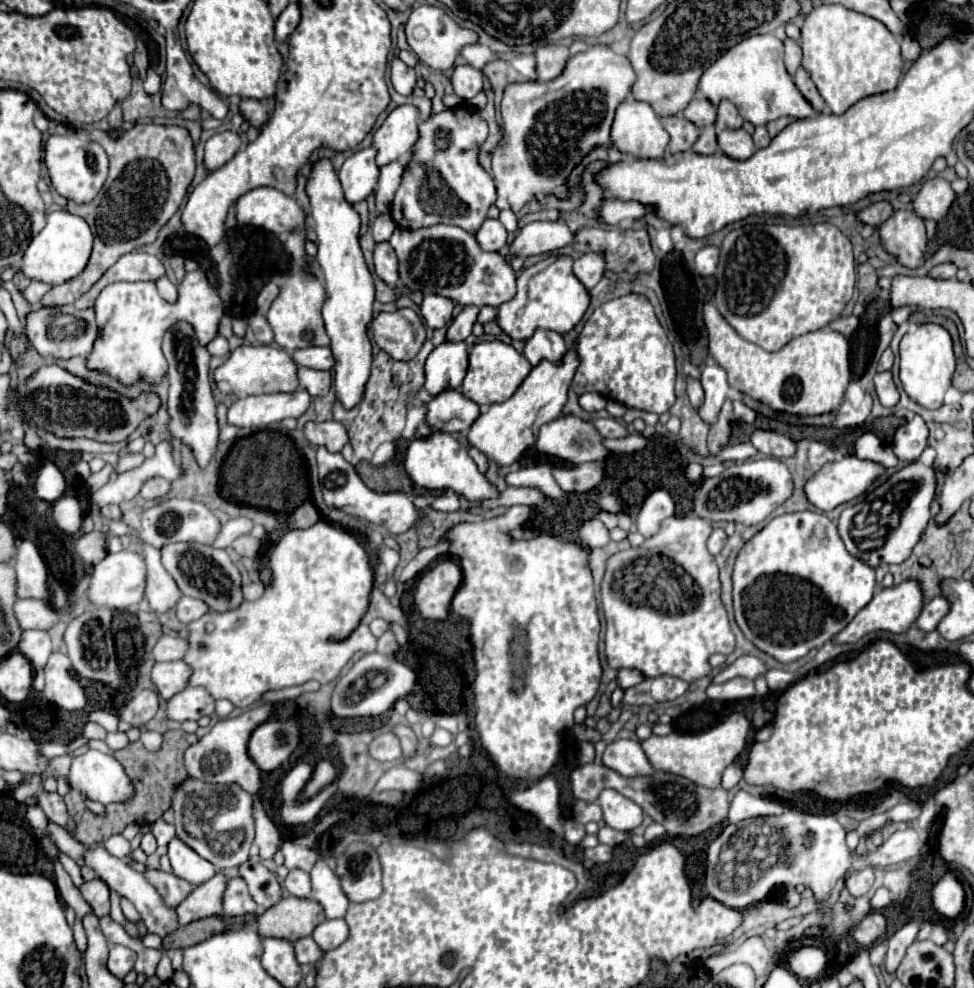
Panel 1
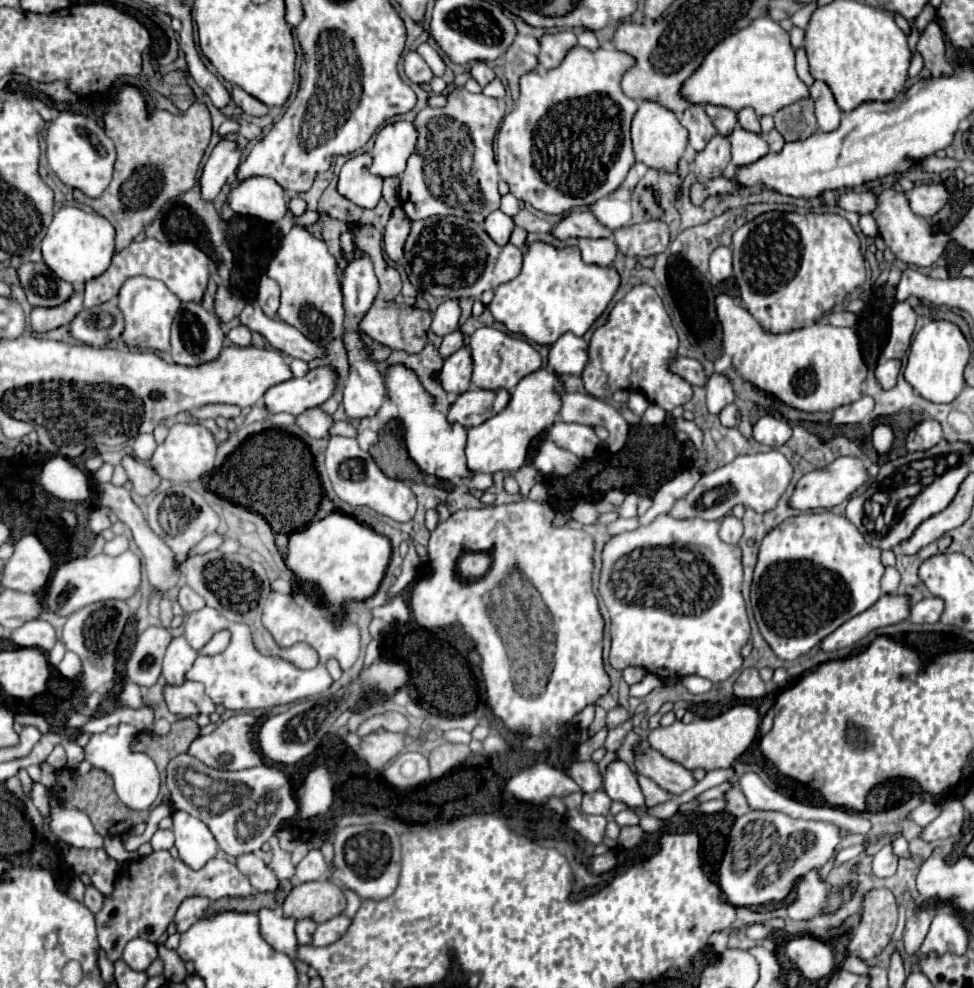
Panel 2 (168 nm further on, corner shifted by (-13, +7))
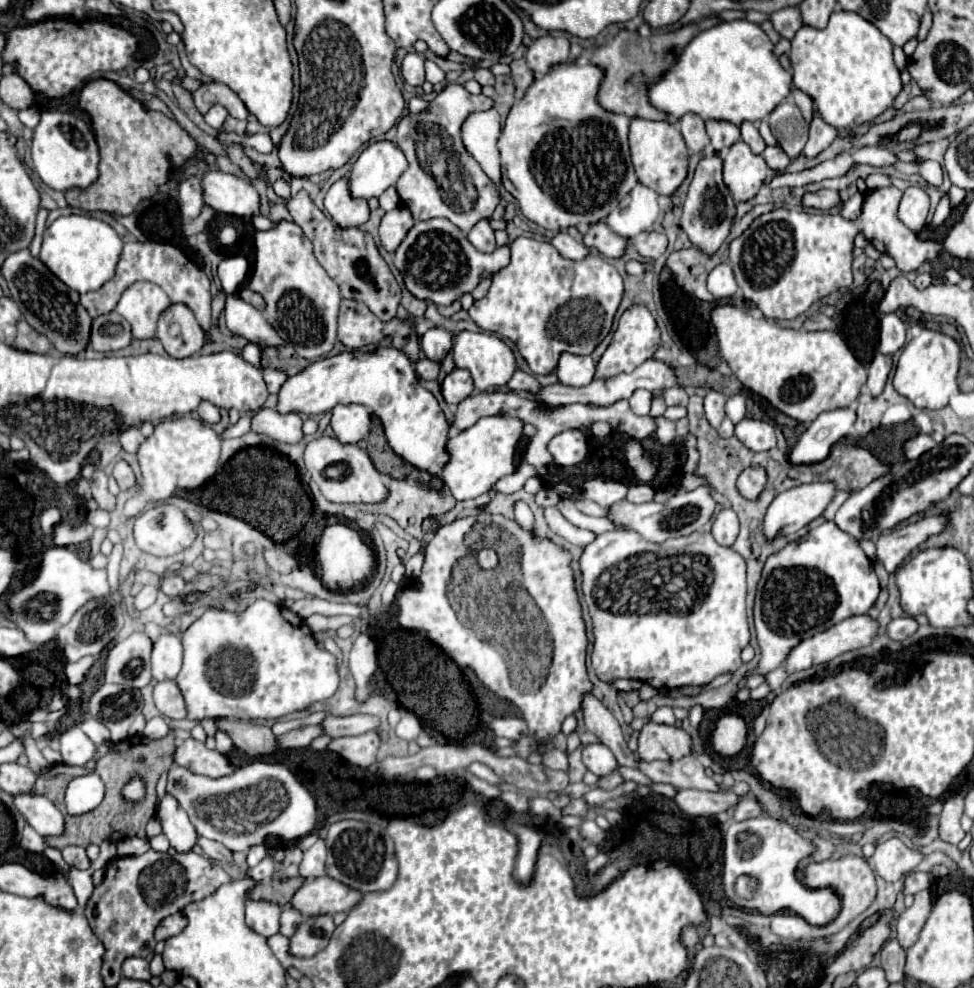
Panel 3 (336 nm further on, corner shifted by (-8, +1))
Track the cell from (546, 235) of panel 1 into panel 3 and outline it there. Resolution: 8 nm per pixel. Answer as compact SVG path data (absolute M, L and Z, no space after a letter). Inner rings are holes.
M603 222L589 226L589 230L583 234L583 244L599 250L607 258L619 258L619 256L623 256L625 248L627 248L627 240L617 236L615 232L611 232L607 228L607 224L603 224Z

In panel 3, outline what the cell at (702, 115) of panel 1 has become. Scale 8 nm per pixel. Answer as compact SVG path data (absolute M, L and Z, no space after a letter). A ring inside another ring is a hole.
M707 120L707 134L711 138L711 146L721 152L723 148L729 148L733 142L741 138L741 132L735 124L725 120Z

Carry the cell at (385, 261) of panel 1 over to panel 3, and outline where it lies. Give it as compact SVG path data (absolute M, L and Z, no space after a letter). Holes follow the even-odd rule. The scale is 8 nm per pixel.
M397 206L397 208L389 210L383 216L381 226L379 226L379 238L381 238L383 248L389 254L393 254L411 226L413 226L413 218L411 218L409 210L405 210L405 206Z

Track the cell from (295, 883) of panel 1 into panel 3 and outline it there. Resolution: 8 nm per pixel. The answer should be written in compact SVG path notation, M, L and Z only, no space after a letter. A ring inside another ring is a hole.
M319 838L309 850L305 850L303 864L299 864L299 876L303 880L313 880L325 874L325 842Z

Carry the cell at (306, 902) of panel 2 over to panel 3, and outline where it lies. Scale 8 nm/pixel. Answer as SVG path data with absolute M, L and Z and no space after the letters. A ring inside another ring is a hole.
M321 876L307 880L291 898L291 906L299 910L303 916L321 916L321 914L337 914L349 912L359 900L357 890L349 890L349 886L341 886L341 882Z

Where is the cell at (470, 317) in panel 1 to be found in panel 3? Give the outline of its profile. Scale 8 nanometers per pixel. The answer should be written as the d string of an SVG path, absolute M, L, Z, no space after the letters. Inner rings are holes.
M429 358L419 360L415 364L415 372L417 372L417 376L421 376L425 380L437 380L439 378L439 372L441 372L441 362L429 360Z

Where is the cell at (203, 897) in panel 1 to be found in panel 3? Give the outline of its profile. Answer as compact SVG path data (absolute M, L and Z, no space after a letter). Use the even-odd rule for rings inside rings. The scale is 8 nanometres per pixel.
M177 912L177 914L173 914L173 916L167 916L167 918L161 922L161 926L157 926L155 938L157 938L157 940L169 940L169 938L181 934L181 932L185 930L185 926L187 926L185 914L183 914L183 912Z

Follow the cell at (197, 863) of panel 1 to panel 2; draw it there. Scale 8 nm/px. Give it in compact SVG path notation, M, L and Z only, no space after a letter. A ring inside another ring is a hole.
M176 810L172 814L172 820L174 820L172 832L176 836L176 848L180 852L180 860L190 868L200 870L210 858L214 858L218 850L218 844L210 828L206 828L202 820L182 810Z

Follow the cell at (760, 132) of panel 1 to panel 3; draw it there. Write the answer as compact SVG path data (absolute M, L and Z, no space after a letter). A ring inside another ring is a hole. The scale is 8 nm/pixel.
M767 146L765 152L763 152L763 158L765 158L765 162L767 162L773 170L777 170L777 172L783 172L783 170L787 168L787 164L789 164L789 158L787 158L787 154L781 150L781 146Z

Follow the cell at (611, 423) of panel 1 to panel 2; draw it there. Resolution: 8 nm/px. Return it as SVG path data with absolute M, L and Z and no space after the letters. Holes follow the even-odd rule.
M560 392L562 408L560 418L564 422L578 422L586 426L604 426L610 432L606 448L610 452L622 450L628 436L628 422L610 404L590 396L590 394L570 394Z

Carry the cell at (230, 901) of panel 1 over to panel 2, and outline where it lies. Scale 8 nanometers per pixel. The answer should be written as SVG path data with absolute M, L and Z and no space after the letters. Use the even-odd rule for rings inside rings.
M168 850L152 852L148 856L120 864L118 876L114 880L114 892L104 898L104 906L96 912L98 942L106 952L110 962L120 960L124 946L132 938L144 938L158 942L166 932L168 924L174 920L176 908L182 900L190 896L204 896L208 900L218 900L224 896L250 896L254 892L250 880L234 866L234 862L224 858L208 860L200 870L188 868L180 858L172 858Z

